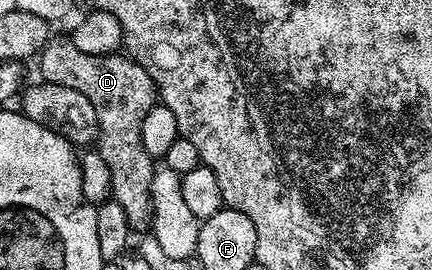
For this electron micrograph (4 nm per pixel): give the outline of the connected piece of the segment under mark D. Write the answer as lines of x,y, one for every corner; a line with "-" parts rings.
67,38
48,40
37,57
37,63
38,75
44,81
73,87
92,102
99,123
97,150
109,166
111,199
125,210
132,233
146,233
153,218
151,187
157,164
145,150
145,142
141,142
141,122
145,122
145,114
149,114
157,102
153,78
149,78
146,70
126,54
84,54

